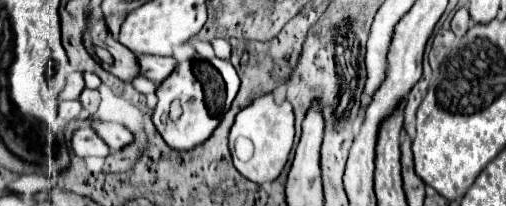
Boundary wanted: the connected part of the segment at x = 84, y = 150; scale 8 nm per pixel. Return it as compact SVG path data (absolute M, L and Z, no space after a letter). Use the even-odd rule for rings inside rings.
M83 126L73 136L73 150L77 156L107 156L109 146L97 136L97 132L91 126Z

